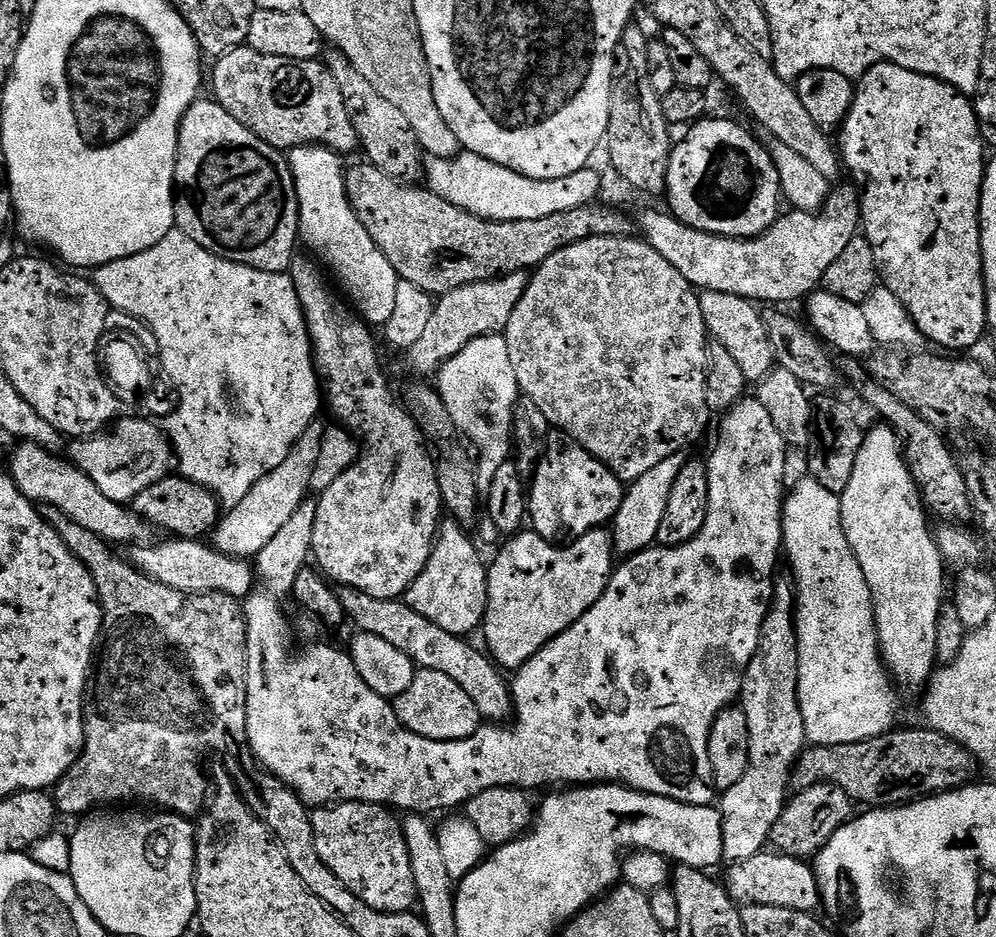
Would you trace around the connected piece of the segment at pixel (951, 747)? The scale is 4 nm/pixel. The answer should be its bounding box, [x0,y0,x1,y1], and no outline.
[791,727,977,810]

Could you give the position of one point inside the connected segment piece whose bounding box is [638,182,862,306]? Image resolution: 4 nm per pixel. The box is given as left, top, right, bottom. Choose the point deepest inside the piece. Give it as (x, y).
(788, 262)

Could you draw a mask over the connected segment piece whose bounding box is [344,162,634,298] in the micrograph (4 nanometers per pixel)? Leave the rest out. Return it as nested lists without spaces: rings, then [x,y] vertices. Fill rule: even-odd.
[[[361,162],[347,169],[344,174],[348,201],[358,214],[362,226],[374,238],[378,250],[390,260],[400,280],[414,282],[422,291],[439,298],[458,286],[466,286],[483,280],[494,280],[511,272],[528,272],[540,267],[550,254],[558,254],[574,242],[586,242],[586,238],[610,238],[632,236],[634,220],[616,208],[607,208],[601,202],[583,204],[574,210],[562,210],[562,214],[549,214],[546,218],[534,218],[530,222],[498,222],[483,220],[439,196],[424,186],[399,184],[394,178],[382,174],[373,164]]]

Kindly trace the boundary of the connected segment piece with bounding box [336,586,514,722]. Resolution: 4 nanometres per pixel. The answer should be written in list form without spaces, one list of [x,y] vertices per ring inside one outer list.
[[[336,588],[338,602],[342,602],[342,610],[349,621],[353,620],[359,631],[375,634],[390,642],[390,646],[402,650],[402,654],[410,657],[416,663],[417,669],[429,668],[438,670],[438,674],[446,674],[446,678],[454,678],[466,694],[470,694],[470,702],[478,706],[478,714],[488,722],[504,722],[513,715],[512,689],[509,681],[504,681],[505,673],[483,651],[480,652],[463,636],[449,634],[440,626],[434,626],[422,614],[414,614],[403,599],[387,600],[374,598],[362,590]]]

